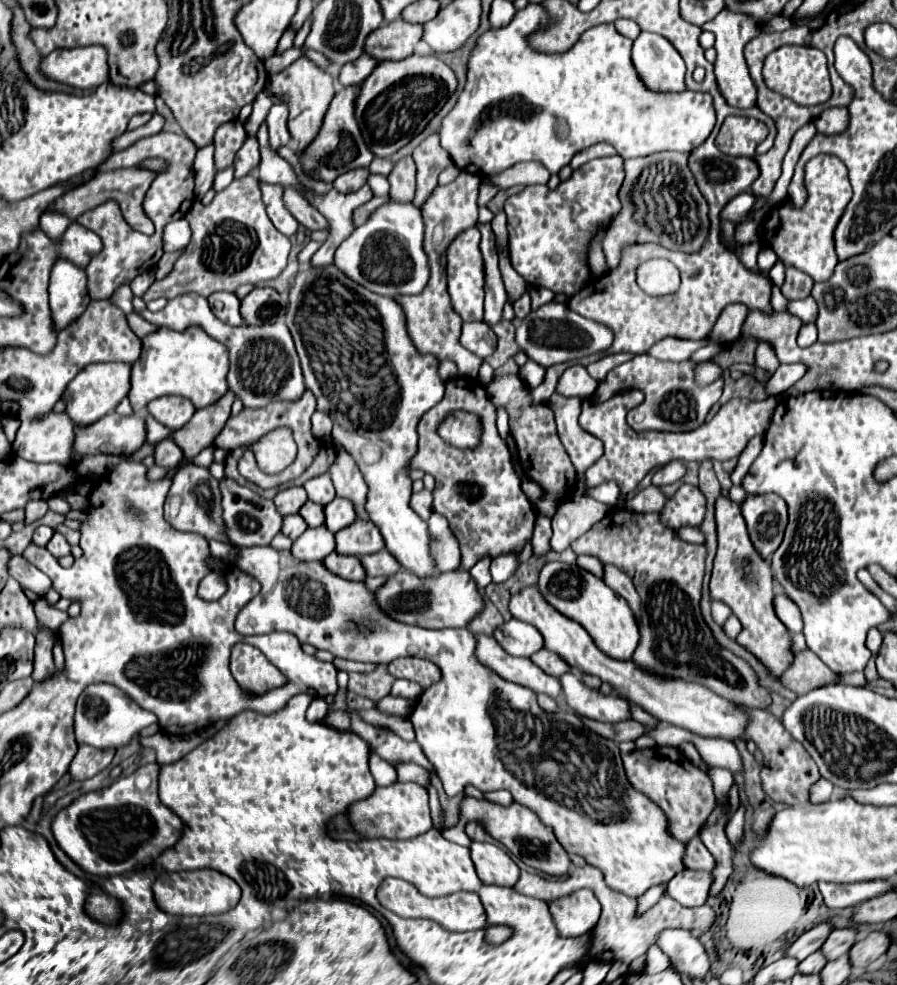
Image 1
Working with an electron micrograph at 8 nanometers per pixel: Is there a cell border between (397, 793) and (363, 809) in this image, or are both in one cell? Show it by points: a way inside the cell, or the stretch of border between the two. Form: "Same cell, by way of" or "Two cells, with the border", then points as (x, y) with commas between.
Same cell, by way of (389, 809)

